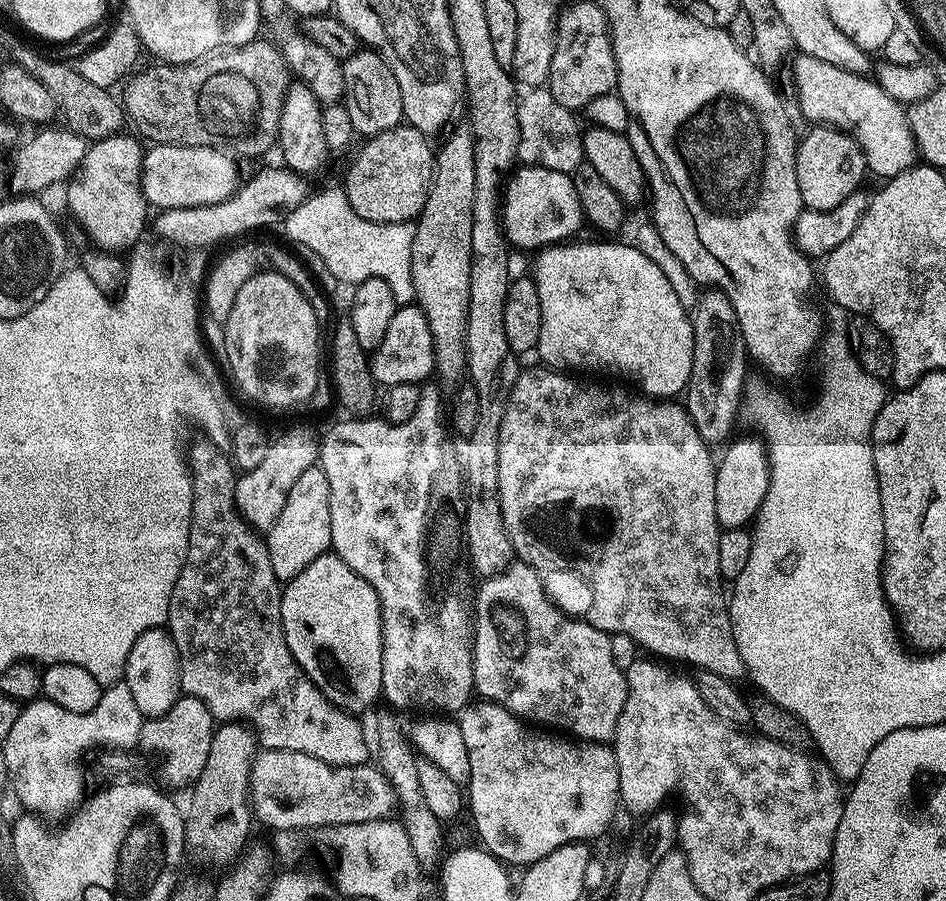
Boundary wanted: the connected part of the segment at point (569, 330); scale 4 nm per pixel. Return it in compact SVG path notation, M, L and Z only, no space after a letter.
M561 242L555 246L549 246L539 253L534 260L534 279L538 286L538 298L542 298L542 334L538 334L538 342L535 351L540 352L539 363L553 370L571 370L576 374L588 374L584 372L609 372L612 376L621 376L632 384L637 384L639 391L648 398L676 398L685 391L690 378L690 370L694 366L694 330L692 329L691 315L686 311L686 306L678 302L678 294L674 294L674 286L642 254L640 249L628 244L572 244L576 242Z

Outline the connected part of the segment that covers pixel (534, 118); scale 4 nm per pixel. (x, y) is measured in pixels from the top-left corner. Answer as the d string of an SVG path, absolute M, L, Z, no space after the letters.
M541 86L525 91L518 100L518 138L517 157L525 165L537 164L550 170L575 172L576 168L585 163L584 138L581 125L576 125L573 109L562 106L558 98Z

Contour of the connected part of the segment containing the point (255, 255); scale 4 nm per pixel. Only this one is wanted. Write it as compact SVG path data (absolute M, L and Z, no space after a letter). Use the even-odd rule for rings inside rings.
M251 240L232 246L237 246L237 248L230 249L208 272L204 292L202 288L202 308L203 311L204 308L208 311L209 318L216 323L216 326L223 326L226 318L230 318L230 310L234 307L234 298L238 298L238 290L242 290L243 284L250 282L250 278L254 278L254 274L259 272L277 272L290 278L290 282L294 282L294 286L298 286L298 290L302 290L302 298L306 298L306 302L310 302L318 319L321 322L327 321L328 300L316 289L316 284L312 281L307 266L294 253L287 252L286 249L279 248L276 244L267 244L264 240ZM248 242L249 244L244 244Z

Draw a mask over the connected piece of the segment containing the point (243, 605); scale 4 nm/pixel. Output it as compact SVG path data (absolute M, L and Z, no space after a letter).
M207 446L200 448L196 453L191 453L190 467L192 470L192 522L190 524L190 546L188 557L182 568L182 574L178 576L178 582L174 586L174 594L170 596L170 610L166 630L172 635L174 646L178 650L180 659L180 691L185 696L193 696L203 702L212 712L213 720L217 722L250 722L259 743L268 750L290 750L298 754L310 754L310 758L318 758L335 768L342 766L358 766L369 763L365 739L363 738L364 724L353 713L343 712L338 706L334 706L322 694L314 682L298 666L298 662L290 654L290 646L286 646L286 634L282 626L282 610L280 609L280 597L282 595L282 582L274 574L274 566L270 566L270 554L268 545L253 529L249 528L241 519L236 510L236 481L237 473L234 465L227 455L224 456L219 447Z

